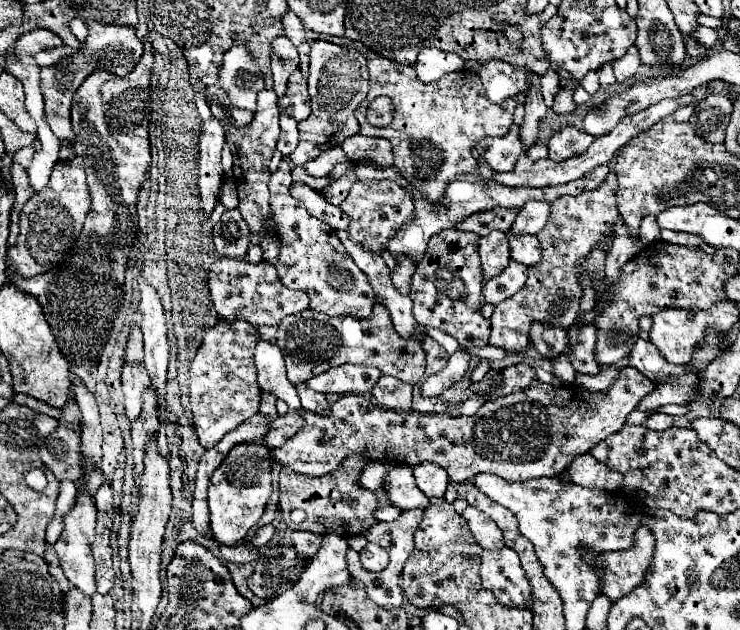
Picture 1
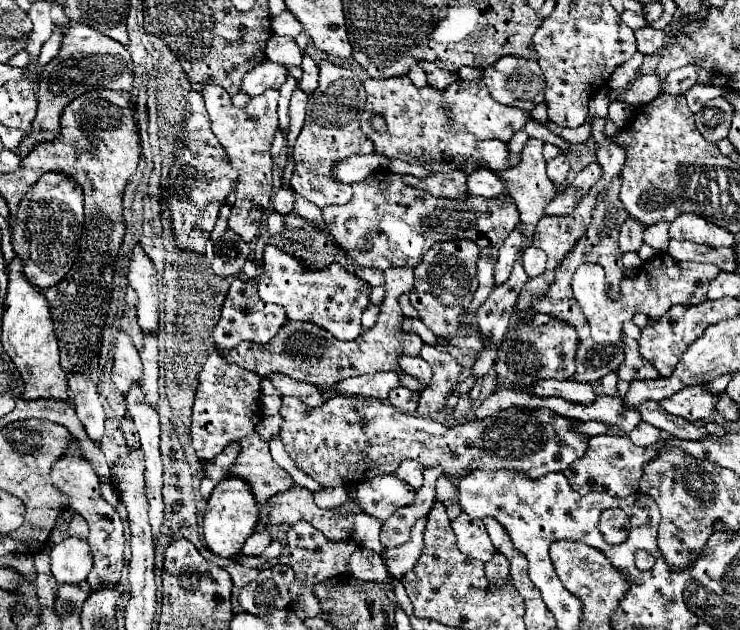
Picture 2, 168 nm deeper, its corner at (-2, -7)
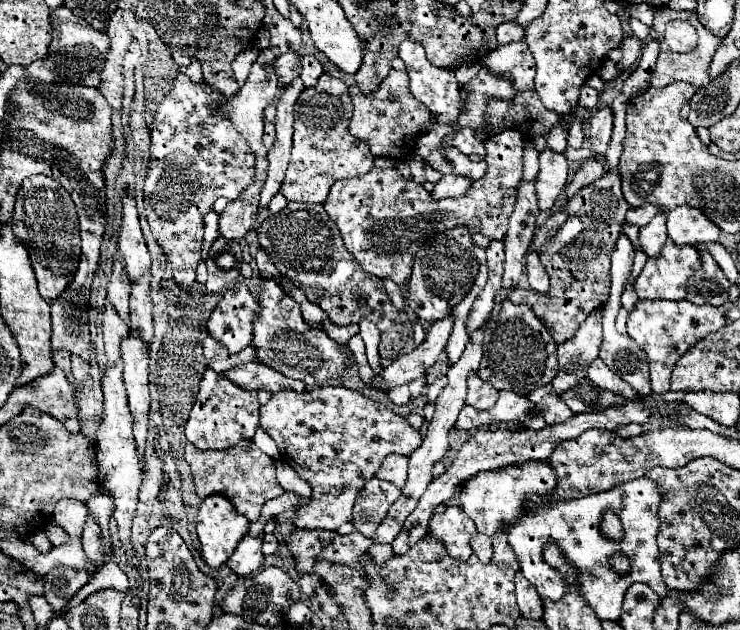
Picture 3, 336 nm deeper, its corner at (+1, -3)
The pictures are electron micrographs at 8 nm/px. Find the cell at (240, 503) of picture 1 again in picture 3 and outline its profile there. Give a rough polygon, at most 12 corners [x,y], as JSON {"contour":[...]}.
{"contour":[[202,500],[196,532],[202,558],[222,566],[250,522],[230,500]]}

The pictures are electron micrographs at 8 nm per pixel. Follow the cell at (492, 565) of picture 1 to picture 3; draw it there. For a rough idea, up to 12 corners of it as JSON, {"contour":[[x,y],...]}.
{"contour":[[474,534],[470,546],[482,562],[490,562],[492,538]]}

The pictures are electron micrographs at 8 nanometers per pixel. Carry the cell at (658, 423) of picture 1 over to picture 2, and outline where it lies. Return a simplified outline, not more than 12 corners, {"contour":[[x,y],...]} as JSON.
{"contour":[[641,422],[631,430],[629,440],[637,446],[653,446],[661,430]]}

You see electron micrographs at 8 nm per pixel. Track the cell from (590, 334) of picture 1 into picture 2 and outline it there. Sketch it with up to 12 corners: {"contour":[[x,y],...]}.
{"contour":[[537,314],[507,332],[497,386],[575,374],[571,324]]}

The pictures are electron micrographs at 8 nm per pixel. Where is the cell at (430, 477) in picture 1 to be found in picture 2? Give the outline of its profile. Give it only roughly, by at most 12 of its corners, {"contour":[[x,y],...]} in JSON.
{"contour":[[413,460],[401,462],[395,472],[409,486],[423,486],[423,466]]}

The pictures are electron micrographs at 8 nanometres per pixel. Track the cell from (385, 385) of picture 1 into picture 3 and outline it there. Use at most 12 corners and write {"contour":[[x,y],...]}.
{"contour":[[396,386],[388,398],[404,406],[410,402],[408,386]]}

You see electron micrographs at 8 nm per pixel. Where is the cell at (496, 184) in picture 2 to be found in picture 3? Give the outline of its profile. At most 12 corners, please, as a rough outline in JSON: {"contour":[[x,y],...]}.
{"contour":[[442,176],[430,192],[432,200],[458,198],[472,182]]}

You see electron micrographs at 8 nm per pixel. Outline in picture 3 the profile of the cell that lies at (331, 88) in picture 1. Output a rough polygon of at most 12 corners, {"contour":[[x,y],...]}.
{"contour":[[322,74],[294,104],[280,192],[322,204],[366,174],[370,146],[346,134],[348,86]]}

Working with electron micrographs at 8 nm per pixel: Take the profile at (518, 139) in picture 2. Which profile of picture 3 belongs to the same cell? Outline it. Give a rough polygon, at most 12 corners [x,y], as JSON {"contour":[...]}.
{"contour":[[526,138],[484,142],[486,174],[434,202],[398,168],[334,182],[324,210],[368,274],[406,286],[418,244],[504,238]]}

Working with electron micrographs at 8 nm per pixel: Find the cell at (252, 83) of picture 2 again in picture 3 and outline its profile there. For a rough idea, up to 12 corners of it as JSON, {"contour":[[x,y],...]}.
{"contour":[[286,52],[276,58],[280,84],[292,82],[302,72],[302,56]]}

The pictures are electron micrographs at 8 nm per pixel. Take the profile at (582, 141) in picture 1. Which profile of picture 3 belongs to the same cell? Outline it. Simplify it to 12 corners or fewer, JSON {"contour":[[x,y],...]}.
{"contour":[[550,148],[540,152],[536,198],[550,210],[566,184],[568,162]]}

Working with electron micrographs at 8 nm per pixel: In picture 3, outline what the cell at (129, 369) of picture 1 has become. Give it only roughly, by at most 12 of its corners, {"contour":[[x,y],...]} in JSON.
{"contour":[[112,302],[104,304],[104,346],[110,362],[120,358],[120,340],[128,324]]}

